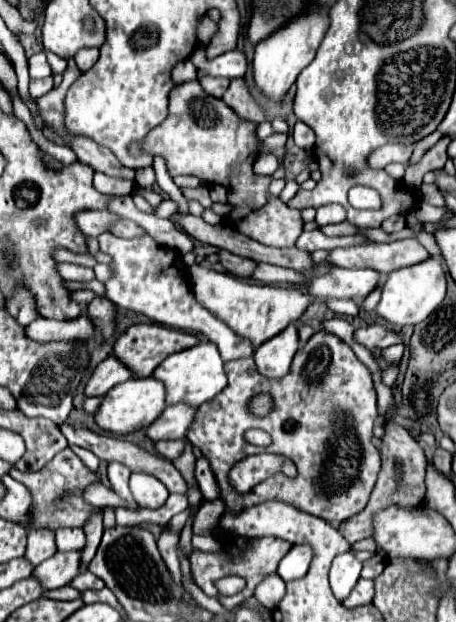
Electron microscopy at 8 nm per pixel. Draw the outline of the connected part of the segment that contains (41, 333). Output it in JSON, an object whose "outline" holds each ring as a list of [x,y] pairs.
{"outline":[[[86,313],[74,321],[50,321],[38,317],[26,327],[26,335],[32,341],[48,343],[48,341],[82,341],[88,343],[92,339],[92,325],[86,321]]]}

